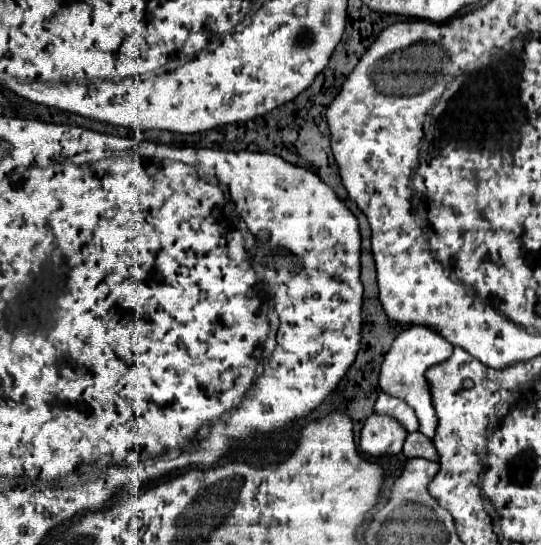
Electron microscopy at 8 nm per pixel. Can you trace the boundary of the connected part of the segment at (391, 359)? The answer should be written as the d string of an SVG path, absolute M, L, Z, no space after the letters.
M406 328L404 332L396 336L396 340L392 342L392 348L388 350L382 362L380 388L392 396L400 396L404 402L416 408L416 416L420 420L420 432L428 438L432 438L438 428L438 416L432 404L432 392L426 380L426 370L446 362L452 356L452 350L454 350L452 344L448 344L446 340L440 340L440 336L436 336L436 332L432 332L430 328Z

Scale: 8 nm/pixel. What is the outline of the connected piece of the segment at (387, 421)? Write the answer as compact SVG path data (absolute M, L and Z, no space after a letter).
M372 414L360 432L360 448L370 456L398 454L406 440L406 428L388 414Z

